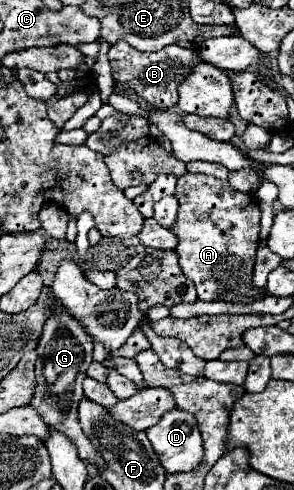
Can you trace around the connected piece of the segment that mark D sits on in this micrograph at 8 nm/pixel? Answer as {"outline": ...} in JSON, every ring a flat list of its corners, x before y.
{"outline":[[172,409,146,433,166,473,186,473,200,465,204,447,194,415]]}

